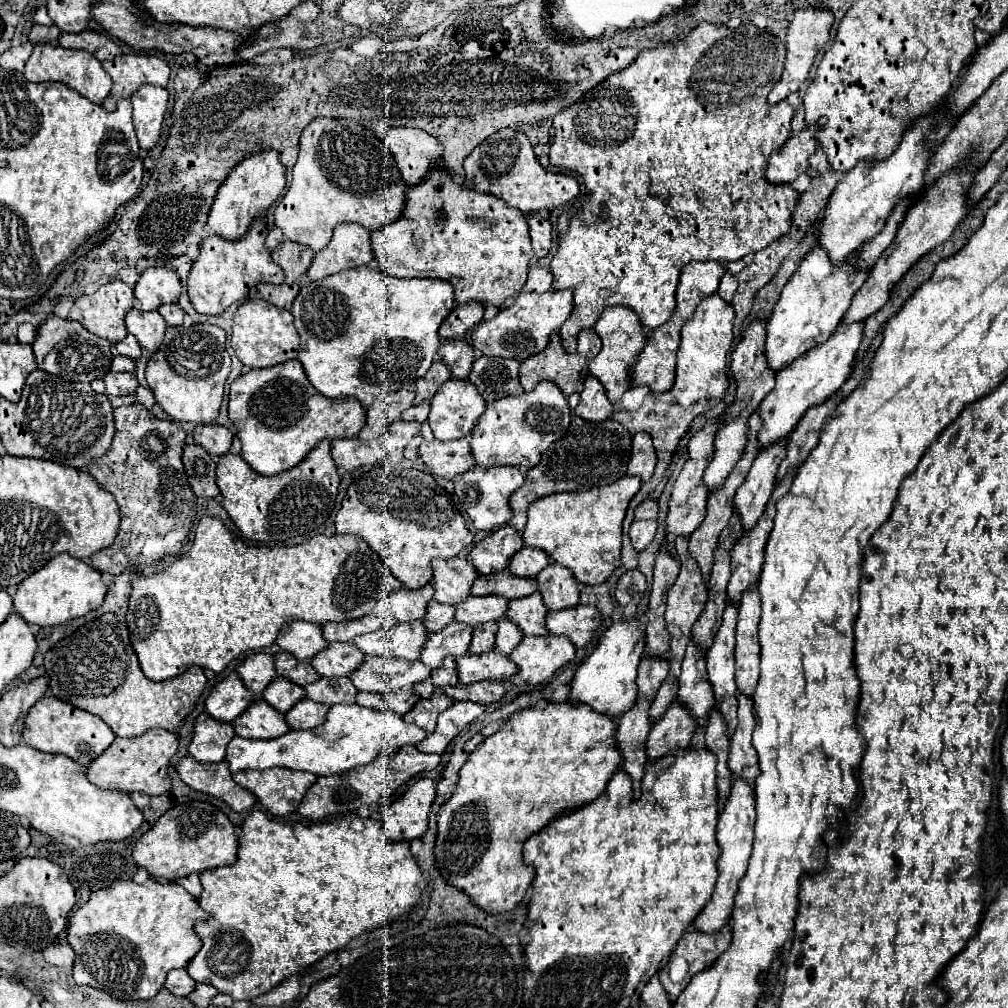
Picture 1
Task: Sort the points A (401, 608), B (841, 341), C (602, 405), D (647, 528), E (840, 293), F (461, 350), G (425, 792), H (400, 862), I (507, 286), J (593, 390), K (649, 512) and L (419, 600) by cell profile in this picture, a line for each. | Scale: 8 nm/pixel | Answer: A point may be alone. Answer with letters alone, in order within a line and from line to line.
A L
B
C J
D
E
F
G
H
I
K

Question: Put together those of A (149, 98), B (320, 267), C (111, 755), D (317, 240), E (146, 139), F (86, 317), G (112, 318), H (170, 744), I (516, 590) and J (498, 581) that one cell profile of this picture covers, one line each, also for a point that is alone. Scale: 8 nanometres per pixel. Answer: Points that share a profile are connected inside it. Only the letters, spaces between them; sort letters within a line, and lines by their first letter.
A E
B
C H
D
F G
I J

